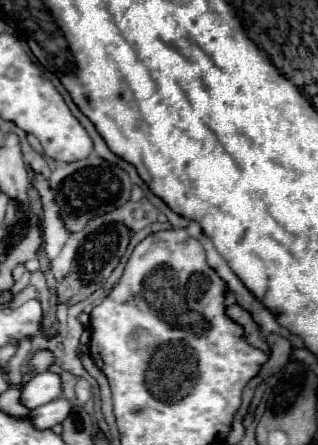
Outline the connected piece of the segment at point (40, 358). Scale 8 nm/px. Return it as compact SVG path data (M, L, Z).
M41 350L41 352L37 352L37 354L33 356L33 360L31 360L31 370L35 370L35 372L45 372L51 364L53 364L53 354L47 352L47 350Z

